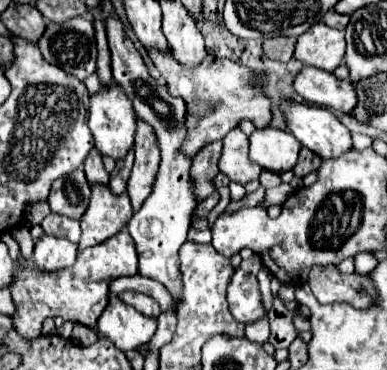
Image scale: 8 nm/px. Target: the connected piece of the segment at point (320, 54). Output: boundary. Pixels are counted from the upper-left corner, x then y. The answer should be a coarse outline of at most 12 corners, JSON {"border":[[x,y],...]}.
{"border":[[311,26],[295,58],[333,72],[345,56],[345,32]]}

